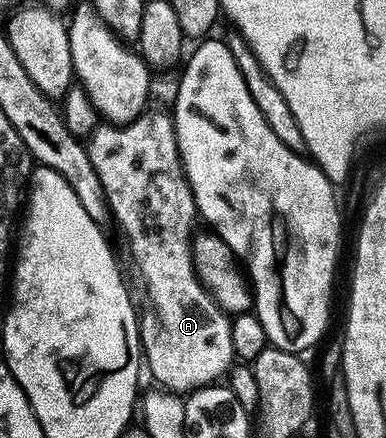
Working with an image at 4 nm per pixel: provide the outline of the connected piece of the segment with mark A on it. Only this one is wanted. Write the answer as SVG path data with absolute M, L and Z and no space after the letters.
M149 111L124 127L98 124L91 134L87 150L105 188L112 214L129 235L135 253L145 265L151 279L149 293L153 303L153 325L157 325L153 333L157 333L157 340L151 342L143 351L148 370L150 367L162 380L162 384L175 391L192 391L220 382L229 363L233 363L235 359L231 347L231 321L225 311L218 308L217 302L202 285L193 267L189 227L193 217L195 221L197 204L193 201L193 188L185 178L185 169L181 165L172 116L168 112Z

